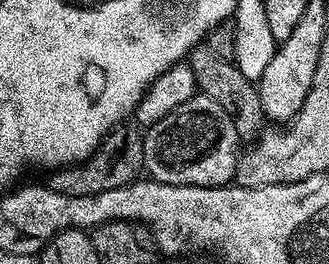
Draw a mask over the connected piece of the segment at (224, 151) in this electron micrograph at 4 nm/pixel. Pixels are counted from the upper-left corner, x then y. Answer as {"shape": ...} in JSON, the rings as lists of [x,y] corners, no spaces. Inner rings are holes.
{"shape":[[[196,93],[185,105],[142,132],[146,174],[165,185],[221,187],[235,178],[241,142],[229,113],[209,96]]]}

